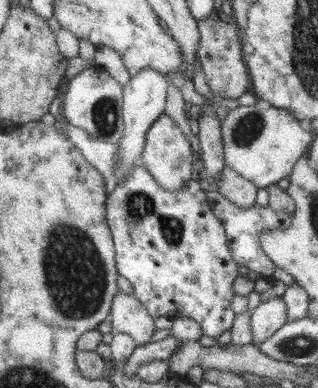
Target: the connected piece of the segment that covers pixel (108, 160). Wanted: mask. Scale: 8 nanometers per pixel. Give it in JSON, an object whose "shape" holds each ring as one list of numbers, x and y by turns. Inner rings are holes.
{"shape":[[70,123,61,124,60,129,68,135,69,141,79,148,82,156,95,167,95,170,105,180,105,189,107,193,113,191,118,184,117,177,113,173,113,167,116,165,118,145,89,135,84,129,75,127]]}

